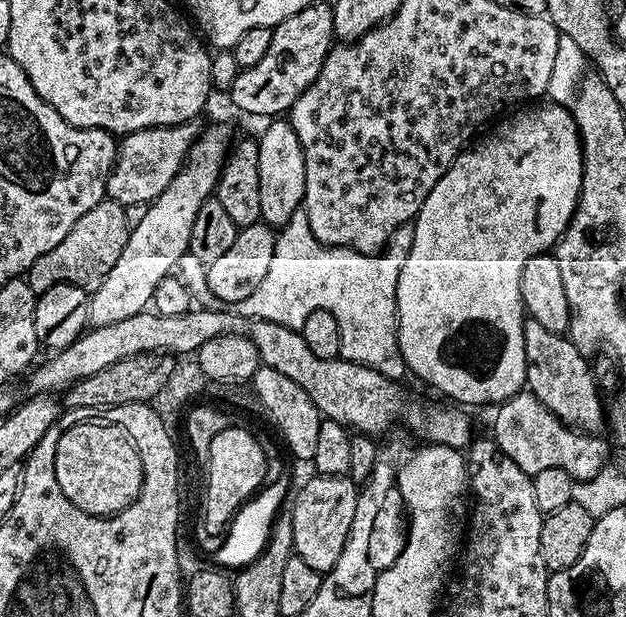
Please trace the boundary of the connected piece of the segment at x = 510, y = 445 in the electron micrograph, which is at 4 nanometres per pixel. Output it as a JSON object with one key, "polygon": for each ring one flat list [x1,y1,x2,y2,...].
{"polygon":[[523,392,512,395,507,402,501,403,494,414,495,444,524,473,533,476,536,472,545,472,547,468,564,468,575,482,587,481,608,465,610,450,606,442,594,432,575,430,565,426,535,394]]}

